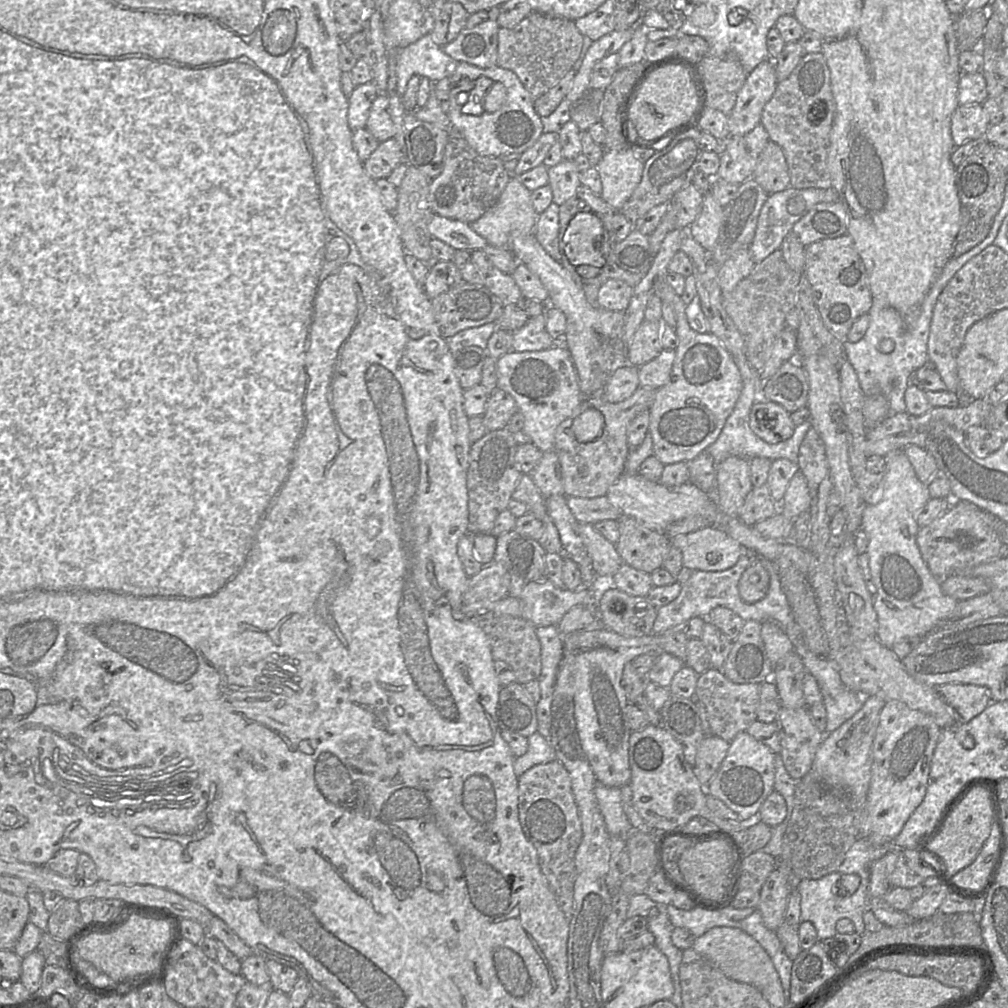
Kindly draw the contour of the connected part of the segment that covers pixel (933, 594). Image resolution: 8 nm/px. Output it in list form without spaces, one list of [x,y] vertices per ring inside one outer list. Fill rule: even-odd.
[[[904,449],[894,450],[884,458],[887,471],[881,499],[866,506],[860,529],[869,539],[867,554],[872,582],[876,587],[873,597],[878,619],[876,637],[892,649],[905,638],[924,637],[938,626],[952,621],[958,601],[943,593],[941,580],[929,571],[917,545],[920,529],[917,517],[931,499],[927,484],[918,479]]]

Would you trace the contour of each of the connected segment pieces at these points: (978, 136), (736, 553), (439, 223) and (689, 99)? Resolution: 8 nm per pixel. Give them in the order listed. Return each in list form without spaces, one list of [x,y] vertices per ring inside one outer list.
[[[959,105],[951,119],[951,134],[955,147],[970,141],[983,140],[989,127],[988,116],[982,105]]]
[[[712,526],[670,538],[683,554],[683,566],[694,571],[725,571],[735,566],[743,555],[744,547]]]
[[[433,215],[428,224],[428,231],[432,238],[448,244],[455,250],[482,250],[489,245],[470,224],[439,215]]]
[[[667,65],[652,72],[637,88],[626,117],[642,141],[650,141],[687,121],[696,106],[697,94],[688,70]]]

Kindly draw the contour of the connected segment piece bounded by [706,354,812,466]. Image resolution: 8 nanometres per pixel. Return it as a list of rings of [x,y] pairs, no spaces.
[[[732,354],[732,356],[742,377],[742,390],[735,407],[731,415],[728,417],[717,441],[708,447],[706,451],[712,455],[717,466],[727,458],[733,456],[748,460],[751,460],[755,457],[765,457],[771,461],[780,458],[786,458],[797,463],[800,446],[806,434],[812,427],[811,420],[805,421],[802,425],[797,426],[793,436],[784,442],[778,444],[769,444],[759,438],[750,427],[750,414],[752,408],[760,399],[760,387],[762,386],[762,382],[759,381],[759,372],[756,372],[752,368],[744,354]]]

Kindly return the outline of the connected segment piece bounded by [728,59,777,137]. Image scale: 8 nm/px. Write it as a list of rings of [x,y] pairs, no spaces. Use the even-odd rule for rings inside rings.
[[[772,59],[763,61],[748,74],[728,115],[730,137],[745,136],[761,123],[763,109],[775,93],[776,84]]]

